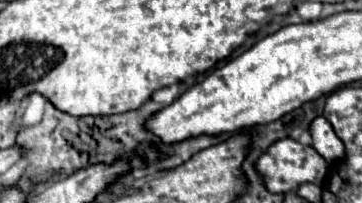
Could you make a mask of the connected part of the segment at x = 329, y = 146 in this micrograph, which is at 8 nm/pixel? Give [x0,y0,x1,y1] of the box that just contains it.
[311,117,345,165]

